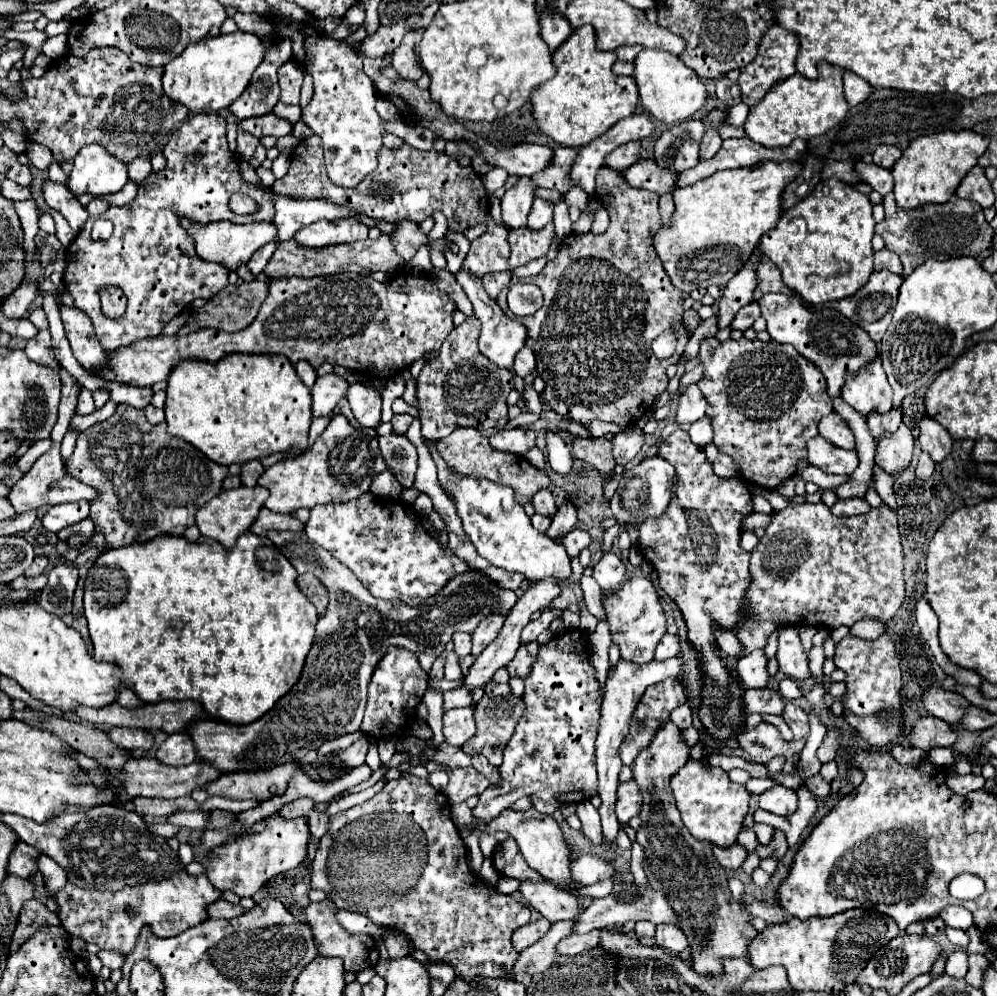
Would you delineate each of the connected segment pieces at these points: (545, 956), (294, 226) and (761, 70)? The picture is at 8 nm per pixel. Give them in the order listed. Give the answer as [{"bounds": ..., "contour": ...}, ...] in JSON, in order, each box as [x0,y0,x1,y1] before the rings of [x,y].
[{"bounds":[509,921,575,979],"contour":[[[561,921],[561,923],[555,923],[551,925],[549,933],[539,939],[535,945],[531,945],[529,949],[523,949],[517,957],[517,961],[513,963],[511,971],[509,971],[509,979],[513,979],[515,975],[519,973],[529,973],[529,975],[535,975],[535,973],[543,973],[551,963],[553,959],[557,957],[555,953],[555,945],[567,937],[573,929],[573,923],[575,921]]]},{"bounds":[273,193,357,243],"contour":[[[275,193],[275,219],[273,225],[277,227],[277,237],[275,243],[289,241],[295,231],[299,231],[303,225],[307,227],[313,221],[319,219],[341,219],[341,217],[357,217],[357,211],[351,211],[347,207],[339,207],[327,201],[293,201],[291,197],[281,197]]]},{"bounds":[737,25,799,109],"contour":[[[773,25],[759,43],[757,57],[741,69],[741,75],[737,79],[737,85],[741,89],[741,101],[747,103],[751,109],[765,97],[765,93],[777,85],[779,81],[791,77],[795,73],[795,57],[799,53],[799,43],[791,31],[781,29],[779,25]]]}]

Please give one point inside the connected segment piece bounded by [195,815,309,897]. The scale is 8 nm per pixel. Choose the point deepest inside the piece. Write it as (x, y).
(244, 864)

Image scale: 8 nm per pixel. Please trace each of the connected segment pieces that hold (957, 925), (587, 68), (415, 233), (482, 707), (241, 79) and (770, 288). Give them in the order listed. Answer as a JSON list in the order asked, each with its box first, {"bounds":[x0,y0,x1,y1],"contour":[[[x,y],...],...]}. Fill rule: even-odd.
[{"bounds":[939,907,973,931],"contour":[[[945,907],[939,913],[939,917],[945,921],[945,925],[949,925],[953,929],[967,931],[969,927],[973,927],[973,915],[965,907]]]},{"bounds":[531,25,639,147],"contour":[[[585,25],[553,53],[557,73],[539,85],[531,95],[531,113],[539,129],[555,143],[565,147],[583,147],[603,135],[611,125],[635,113],[639,93],[633,77],[619,77],[611,71],[615,53],[601,53],[595,47],[595,31]]]},{"bounds":[389,221,427,263],"contour":[[[397,221],[395,225],[397,225],[395,231],[389,233],[391,235],[391,243],[393,243],[395,251],[407,263],[417,253],[417,247],[421,247],[421,245],[427,243],[427,235],[413,221]]]},{"bounds":[461,681,525,765],"contour":[[[489,681],[483,687],[483,691],[485,691],[483,699],[479,703],[475,703],[475,707],[473,707],[473,719],[477,723],[477,733],[461,749],[469,755],[485,755],[493,765],[501,765],[503,749],[509,743],[509,739],[515,731],[515,725],[521,719],[521,713],[525,711],[525,703],[521,697],[517,697],[511,691],[509,683],[499,685],[495,681]]]},{"bounds":[163,31,263,113],"contour":[[[235,31],[231,35],[201,39],[191,43],[181,55],[163,67],[163,91],[173,103],[185,105],[191,113],[227,109],[245,91],[251,73],[263,61],[263,55],[261,39],[253,33]]]},{"bounds":[753,255,789,301],"contour":[[[763,255],[761,263],[757,267],[757,289],[755,289],[753,299],[759,301],[767,293],[789,295],[789,287],[785,287],[785,283],[781,281],[781,271],[777,269],[777,265],[771,259],[765,259],[765,255]]]}]

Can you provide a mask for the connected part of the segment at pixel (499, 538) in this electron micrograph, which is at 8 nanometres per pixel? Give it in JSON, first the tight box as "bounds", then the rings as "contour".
{"bounds":[429,443,571,583],"contour":[[[429,443],[429,451],[439,469],[439,481],[447,489],[447,493],[455,497],[455,507],[459,517],[463,519],[463,529],[481,557],[505,571],[517,571],[529,581],[555,579],[565,583],[571,577],[571,561],[565,553],[565,547],[533,529],[531,519],[513,499],[513,489],[509,491],[509,487],[495,485],[487,479],[461,477],[459,473],[449,471],[449,465],[441,459],[433,443]]]}

